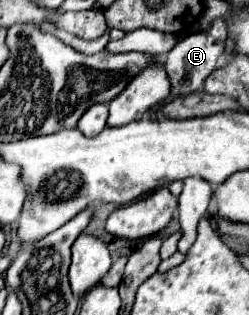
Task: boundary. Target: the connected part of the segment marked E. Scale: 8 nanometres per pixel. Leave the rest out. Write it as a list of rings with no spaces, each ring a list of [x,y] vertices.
[[[219,20],[209,30],[209,34],[199,34],[199,32],[197,34],[189,34],[183,40],[179,40],[173,50],[169,50],[169,54],[165,56],[165,70],[167,70],[167,76],[169,76],[169,82],[171,82],[171,92],[161,104],[171,102],[173,98],[177,98],[181,94],[191,94],[191,92],[201,90],[203,80],[219,66],[219,60],[221,60],[219,56],[223,54],[225,36],[227,36],[225,24]]]

